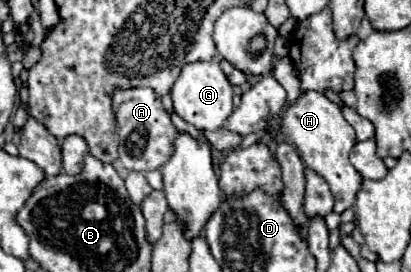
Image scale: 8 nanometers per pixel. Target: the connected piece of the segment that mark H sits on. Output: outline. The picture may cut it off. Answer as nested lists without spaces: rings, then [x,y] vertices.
[[[308,91],[298,97],[294,105],[288,105],[282,115],[282,127],[288,143],[296,147],[306,167],[314,169],[320,177],[326,179],[334,195],[334,211],[342,213],[356,203],[356,195],[362,187],[362,175],[350,163],[350,151],[356,143],[352,127],[342,117],[338,105],[334,105],[326,95]]]

